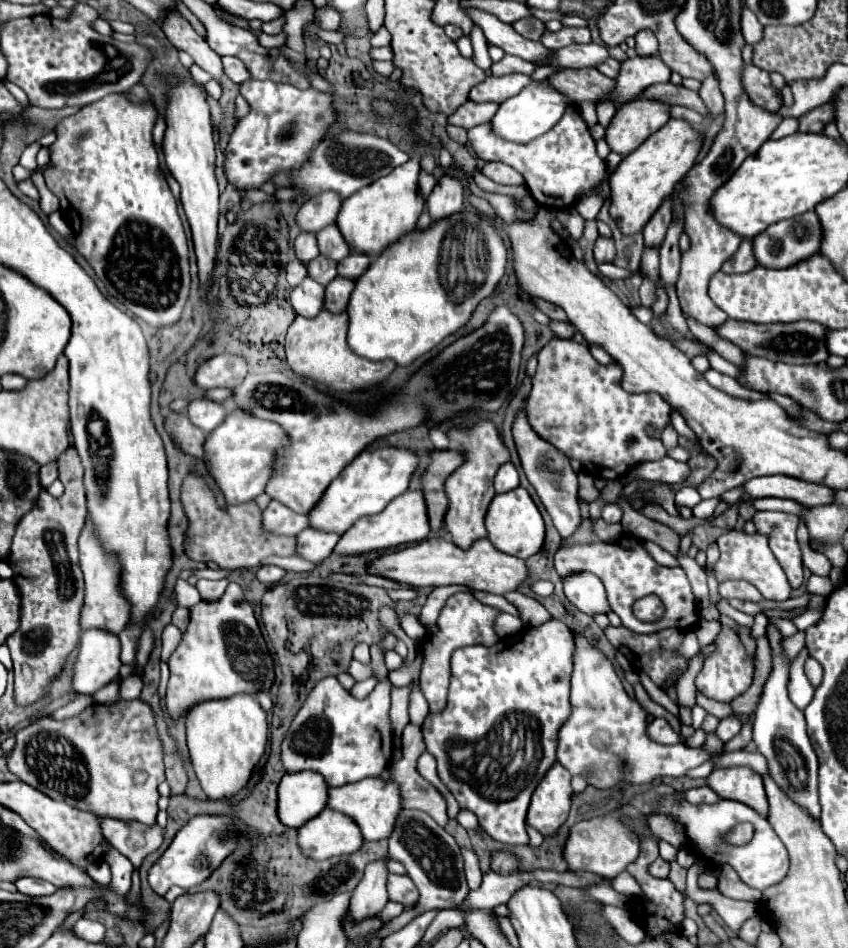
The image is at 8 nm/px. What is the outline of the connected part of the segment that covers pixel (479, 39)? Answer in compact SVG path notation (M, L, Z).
M478 25L472 27L470 39L472 39L472 45L474 45L474 63L476 63L482 71L490 71L492 59L490 59L490 55L488 55L488 41L486 41L486 37L482 35L482 29L480 29Z

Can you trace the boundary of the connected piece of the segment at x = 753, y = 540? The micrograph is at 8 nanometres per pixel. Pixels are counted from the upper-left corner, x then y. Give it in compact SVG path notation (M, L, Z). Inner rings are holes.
M728 531L720 537L720 559L714 565L714 573L718 581L728 581L728 579L744 579L752 583L764 599L770 601L786 601L790 597L792 587L786 579L786 573L782 571L780 563L776 561L774 553L768 547L768 539L760 533L748 535L744 531Z

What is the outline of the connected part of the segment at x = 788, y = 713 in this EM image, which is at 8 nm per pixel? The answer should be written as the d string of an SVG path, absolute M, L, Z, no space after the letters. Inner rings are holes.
M774 625L768 627L768 637L774 653L774 669L770 679L764 685L762 699L754 713L754 741L758 745L758 751L768 761L768 773L776 781L778 787L792 799L796 805L806 809L814 819L820 819L820 803L818 803L818 759L810 745L808 733L806 733L806 721L804 713L794 707L794 703L788 699L788 667L790 663L784 659L780 639L782 635Z

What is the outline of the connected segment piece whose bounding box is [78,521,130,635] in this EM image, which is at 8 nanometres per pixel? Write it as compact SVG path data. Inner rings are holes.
M90 521L84 525L78 545L80 545L80 569L84 573L84 585L86 585L84 605L82 605L82 615L80 615L80 631L104 629L104 631L118 635L126 627L126 621L130 617L130 605L126 603L118 587L118 573L120 573L118 563L102 551L98 541L94 539Z

